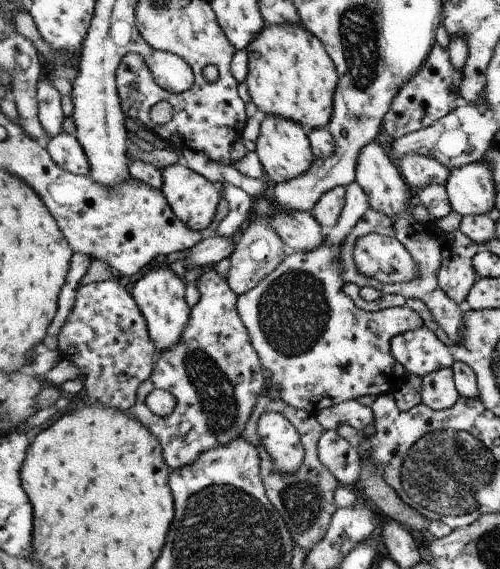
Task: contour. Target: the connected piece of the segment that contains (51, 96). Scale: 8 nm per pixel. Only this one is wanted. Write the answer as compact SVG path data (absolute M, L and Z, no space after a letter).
M41 78L38 86L40 100L40 118L51 137L59 136L65 132L65 112L63 106L63 93L55 86L54 81Z

